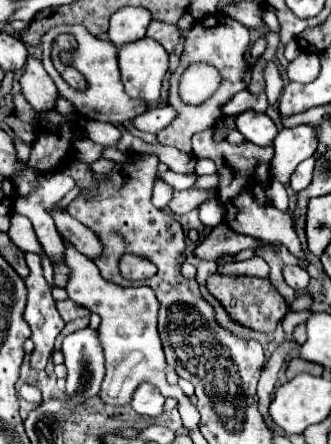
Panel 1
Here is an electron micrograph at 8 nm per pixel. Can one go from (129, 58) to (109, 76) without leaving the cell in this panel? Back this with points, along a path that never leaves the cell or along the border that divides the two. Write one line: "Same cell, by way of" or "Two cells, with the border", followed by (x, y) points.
Two cells, with the border (118, 48), (119, 71), (121, 72), (121, 81), (123, 82), (126, 94), (128, 94), (128, 96), (131, 96), (132, 98), (143, 100), (148, 105)

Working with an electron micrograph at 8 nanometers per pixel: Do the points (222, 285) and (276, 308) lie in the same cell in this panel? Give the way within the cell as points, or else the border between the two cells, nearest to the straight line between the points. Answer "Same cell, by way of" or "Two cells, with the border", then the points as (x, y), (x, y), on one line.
Same cell, by way of (249, 290)

